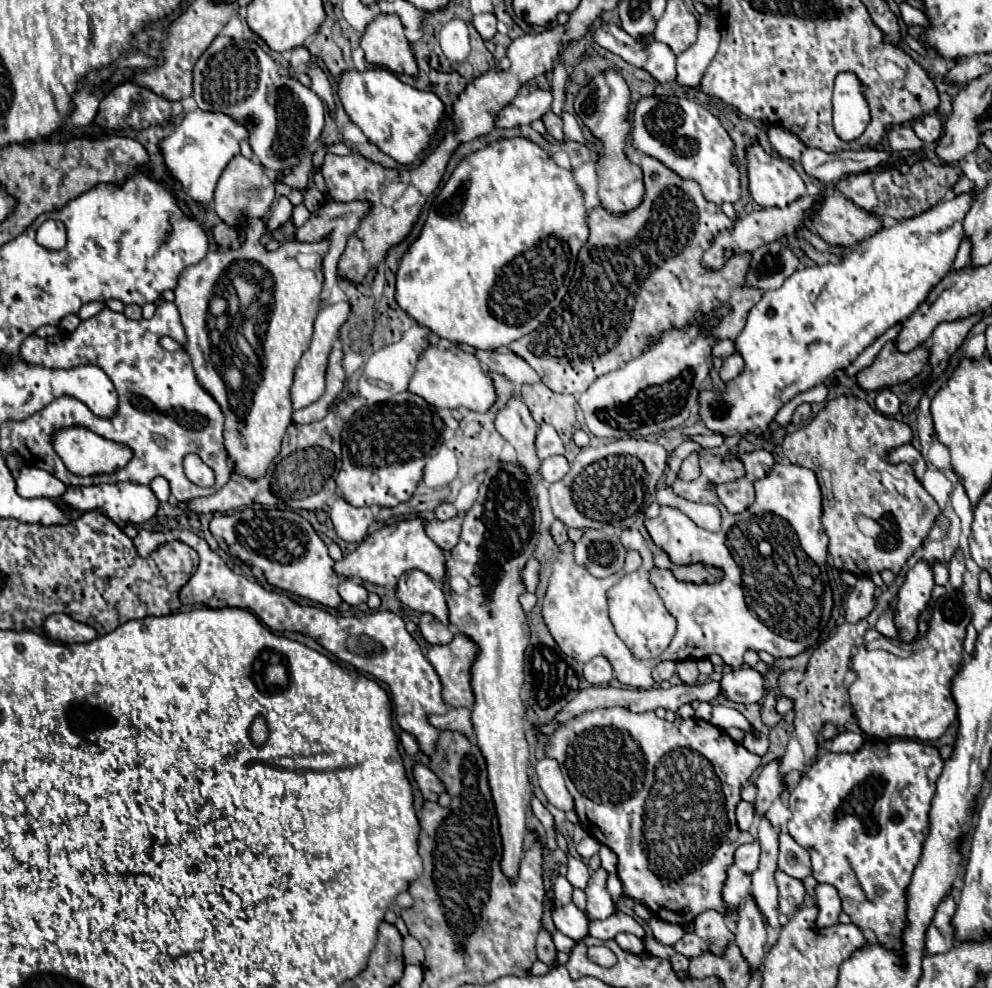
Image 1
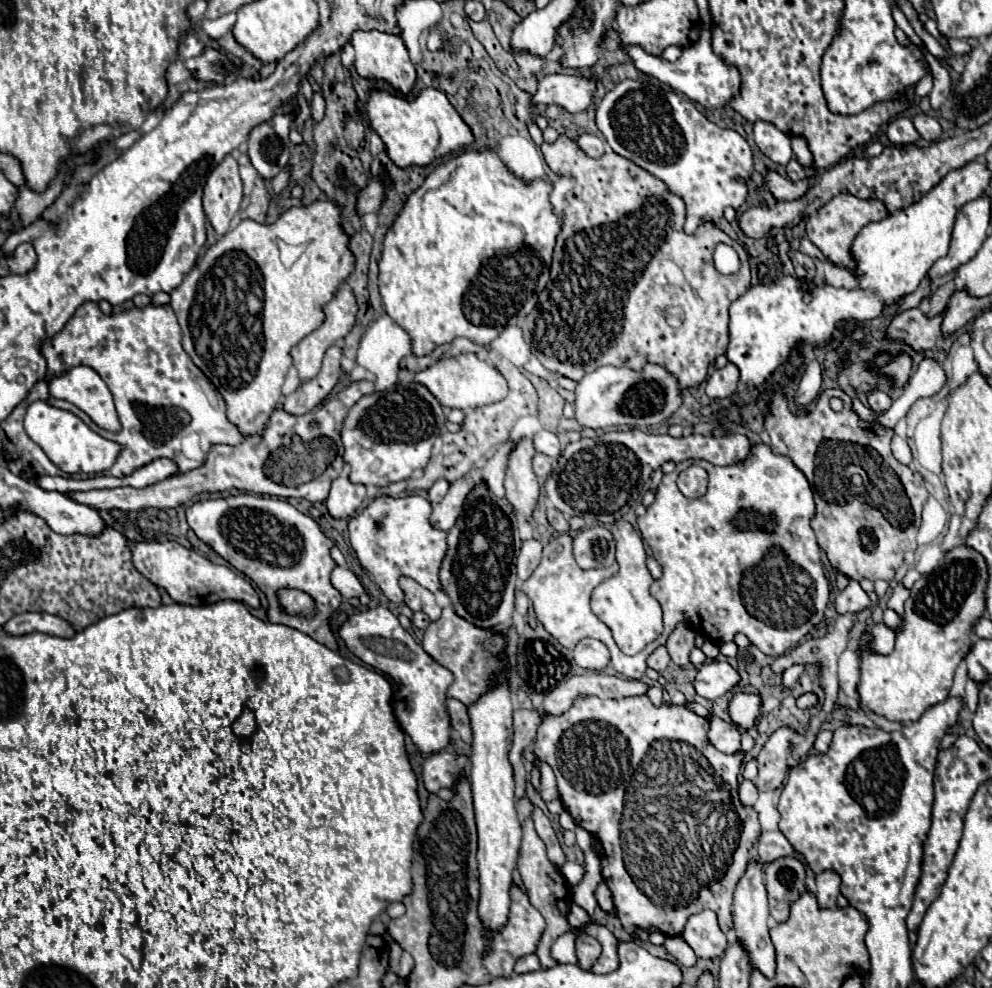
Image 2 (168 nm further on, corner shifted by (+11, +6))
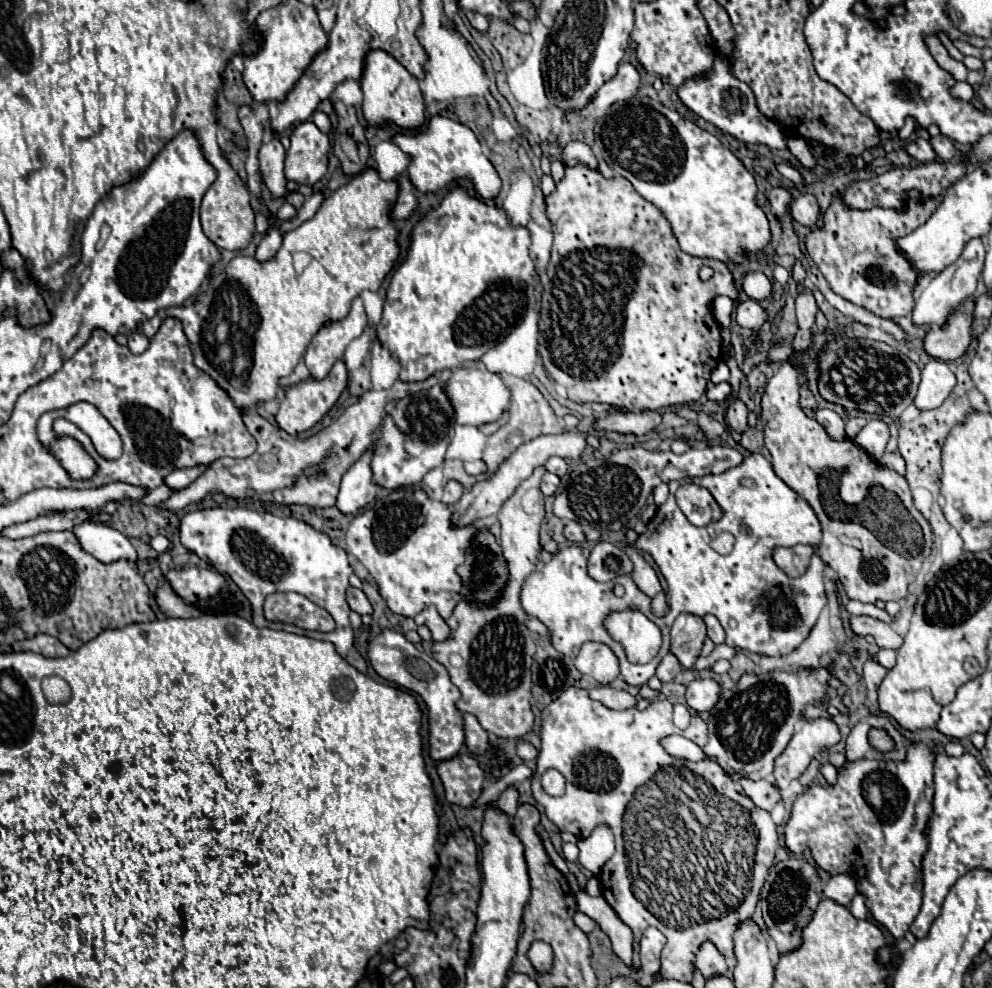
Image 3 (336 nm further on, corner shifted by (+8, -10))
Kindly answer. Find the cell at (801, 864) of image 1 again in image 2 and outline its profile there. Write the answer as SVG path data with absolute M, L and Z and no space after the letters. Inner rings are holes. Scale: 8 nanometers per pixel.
M762 832L756 844L756 852L760 862L772 862L780 856L792 856L794 848L790 846L790 842L784 838L782 832Z

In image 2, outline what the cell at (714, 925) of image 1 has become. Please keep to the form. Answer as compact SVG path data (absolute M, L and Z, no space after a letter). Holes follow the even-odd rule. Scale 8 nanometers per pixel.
M702 910L688 918L682 938L692 946L698 958L720 958L726 950L726 936L718 928L716 914L712 910Z

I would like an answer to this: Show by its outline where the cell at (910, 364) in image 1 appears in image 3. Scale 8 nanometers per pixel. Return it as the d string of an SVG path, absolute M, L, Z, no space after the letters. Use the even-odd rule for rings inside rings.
M971 298L965 300L949 318L945 328L931 328L923 338L923 348L929 356L949 362L963 356L971 342L971 322L973 322Z

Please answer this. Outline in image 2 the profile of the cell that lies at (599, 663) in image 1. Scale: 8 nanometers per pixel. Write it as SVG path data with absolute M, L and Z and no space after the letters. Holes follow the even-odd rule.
M584 638L576 644L574 648L574 660L578 666L586 670L604 670L610 662L610 652L604 642L594 640L594 638Z

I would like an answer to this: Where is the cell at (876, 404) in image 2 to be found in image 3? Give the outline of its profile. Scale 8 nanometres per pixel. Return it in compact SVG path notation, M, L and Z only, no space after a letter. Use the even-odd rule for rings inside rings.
M881 418L869 420L867 426L853 440L863 450L871 452L871 456L875 456L875 460L879 460L883 456L883 452L885 452L885 444L889 440L889 424L883 422Z

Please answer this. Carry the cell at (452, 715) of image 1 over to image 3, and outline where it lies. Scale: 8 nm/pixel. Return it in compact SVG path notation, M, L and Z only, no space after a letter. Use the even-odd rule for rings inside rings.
M463 714L463 722L465 722L465 744L467 744L469 752L473 756L485 754L489 750L487 732L481 728L477 718L471 716L471 714Z

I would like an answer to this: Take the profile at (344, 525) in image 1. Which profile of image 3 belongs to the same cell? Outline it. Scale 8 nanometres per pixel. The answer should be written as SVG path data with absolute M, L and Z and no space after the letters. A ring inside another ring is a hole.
M367 450L353 464L353 468L345 472L341 480L339 496L337 496L337 508L341 514L355 514L375 500L377 486L373 484L373 478L371 478L369 460L371 460L371 450Z

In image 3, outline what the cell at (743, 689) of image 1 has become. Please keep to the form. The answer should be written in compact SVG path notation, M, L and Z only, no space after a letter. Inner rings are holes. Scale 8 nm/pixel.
M693 680L687 686L687 706L695 712L707 712L713 710L715 704L721 698L721 686L717 680Z

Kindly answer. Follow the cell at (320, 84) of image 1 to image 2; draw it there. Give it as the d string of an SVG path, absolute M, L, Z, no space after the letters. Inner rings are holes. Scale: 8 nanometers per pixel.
M314 94L312 98L312 120L314 122L320 122L324 118L324 108L326 108L324 98L320 94Z

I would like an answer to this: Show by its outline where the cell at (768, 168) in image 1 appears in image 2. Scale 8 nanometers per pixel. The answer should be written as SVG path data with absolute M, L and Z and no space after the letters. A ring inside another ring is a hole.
M768 170L764 186L774 194L776 200L798 200L800 196L804 196L804 192L808 192L810 182L808 180L792 182L792 180L780 176L776 170Z

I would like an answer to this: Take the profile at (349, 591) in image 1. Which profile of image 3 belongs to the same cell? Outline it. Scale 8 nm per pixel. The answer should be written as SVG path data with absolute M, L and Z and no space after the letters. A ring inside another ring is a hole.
M349 586L347 588L347 604L351 610L355 610L357 614L371 614L371 604L367 600L367 596L363 594L363 590Z

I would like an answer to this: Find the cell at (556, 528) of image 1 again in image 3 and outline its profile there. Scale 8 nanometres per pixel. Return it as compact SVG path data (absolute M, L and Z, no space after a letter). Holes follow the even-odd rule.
M567 520L567 522L565 522L563 536L565 536L569 542L575 542L575 544L581 544L581 542L585 542L585 534L581 532L579 524L575 524L575 522L571 522L571 520Z

